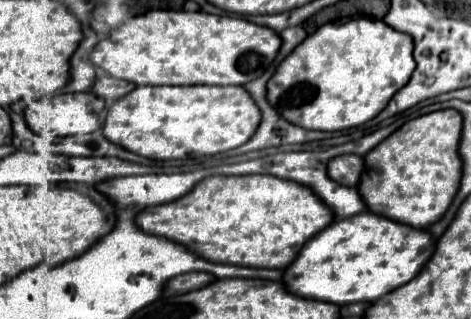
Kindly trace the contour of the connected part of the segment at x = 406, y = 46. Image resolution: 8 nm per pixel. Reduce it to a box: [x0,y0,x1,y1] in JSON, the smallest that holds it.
[267,18,415,130]

